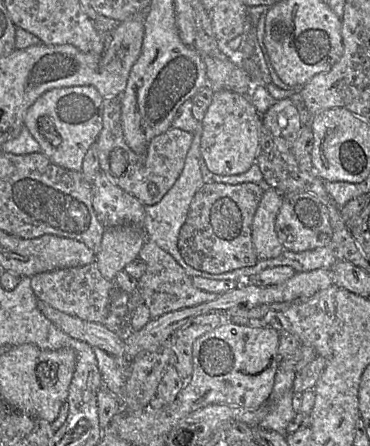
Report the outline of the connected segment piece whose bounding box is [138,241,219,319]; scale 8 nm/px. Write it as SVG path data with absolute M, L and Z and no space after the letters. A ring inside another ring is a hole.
M147 241L143 245L138 257L144 261L146 266L145 272L139 279L139 284L143 303L149 308L152 319L183 308L212 301L219 295L196 288L193 285L192 277L185 272L169 253L152 241Z

